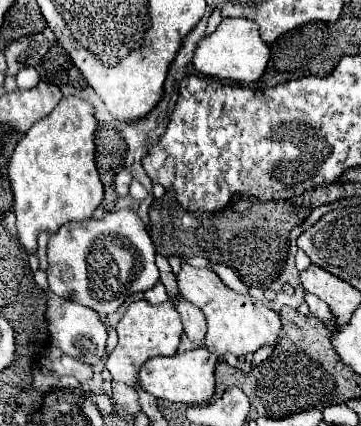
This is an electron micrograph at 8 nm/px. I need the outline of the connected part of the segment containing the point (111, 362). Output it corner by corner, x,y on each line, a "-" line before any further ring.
139,299
129,305
123,319
117,323
117,333
119,333
119,343
115,351
107,357
105,367
111,373
111,381
119,381
119,383
133,387
135,375
147,359
159,357
159,355
163,357
175,355
181,335
183,335
183,325
181,325
179,311
169,301
161,305
153,305
147,299

